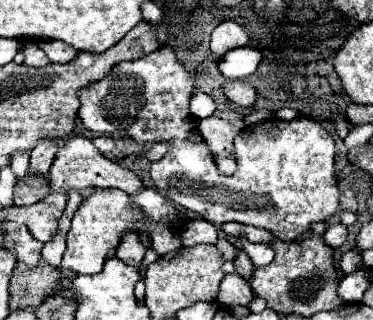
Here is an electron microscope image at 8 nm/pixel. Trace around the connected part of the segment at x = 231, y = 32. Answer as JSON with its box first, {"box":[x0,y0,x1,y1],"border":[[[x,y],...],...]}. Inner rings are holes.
{"box":[211,20,249,58],"border":[[[223,20],[213,32],[211,32],[211,52],[221,58],[227,50],[247,46],[249,34],[245,26],[241,26],[237,20]]]}

